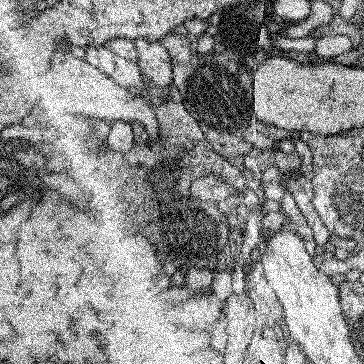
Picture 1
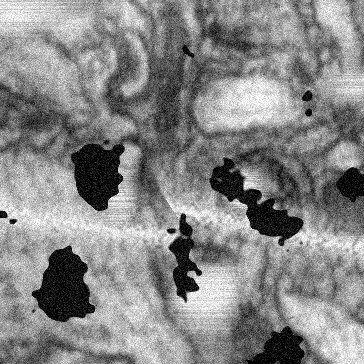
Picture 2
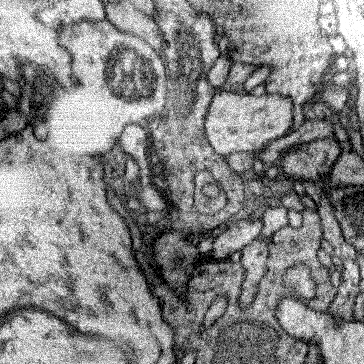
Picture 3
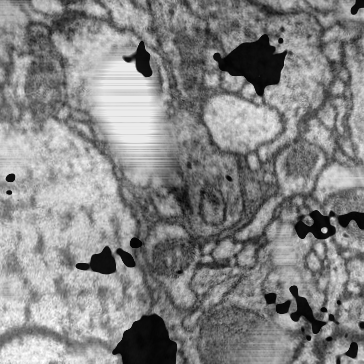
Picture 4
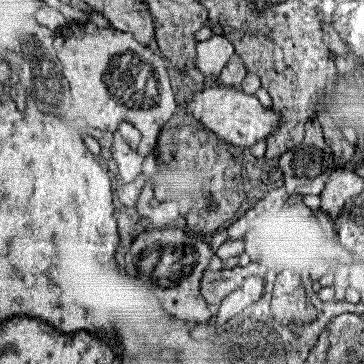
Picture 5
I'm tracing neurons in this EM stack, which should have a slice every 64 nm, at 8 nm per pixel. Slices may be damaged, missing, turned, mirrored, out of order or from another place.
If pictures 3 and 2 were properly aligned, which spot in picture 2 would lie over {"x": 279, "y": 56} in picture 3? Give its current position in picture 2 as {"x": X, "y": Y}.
{"x": 261, "y": 41}

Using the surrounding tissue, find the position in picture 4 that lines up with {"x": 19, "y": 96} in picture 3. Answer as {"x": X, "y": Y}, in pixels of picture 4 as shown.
{"x": 17, "y": 88}

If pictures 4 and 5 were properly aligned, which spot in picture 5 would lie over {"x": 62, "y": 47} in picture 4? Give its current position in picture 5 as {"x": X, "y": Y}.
{"x": 66, "y": 57}

